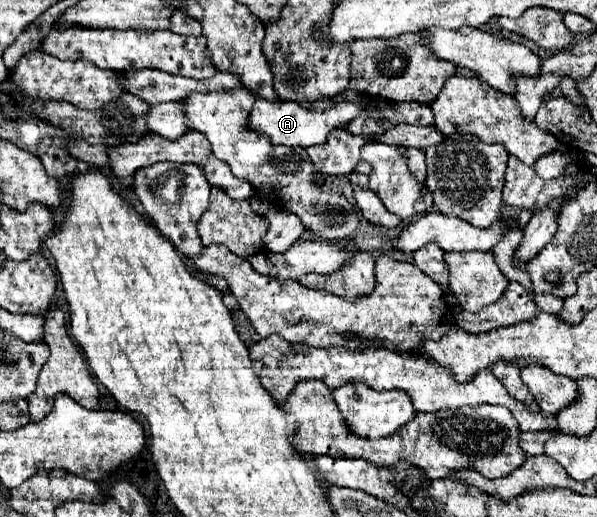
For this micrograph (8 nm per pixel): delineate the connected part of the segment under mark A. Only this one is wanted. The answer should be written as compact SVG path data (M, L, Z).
M257 99L249 119L247 119L247 129L267 135L271 139L273 145L287 145L287 147L309 147L309 145L319 145L327 139L327 133L331 129L343 129L347 125L347 121L351 121L357 115L367 113L365 109L361 109L355 103L349 101L341 101L339 105L335 105L333 109L327 109L323 113L317 111L309 111L305 107L301 107L299 103L289 103L289 101L281 101L281 103L269 103L263 99Z

